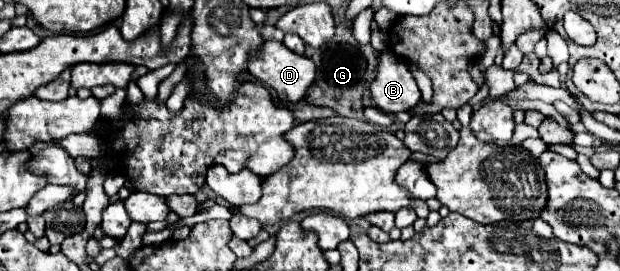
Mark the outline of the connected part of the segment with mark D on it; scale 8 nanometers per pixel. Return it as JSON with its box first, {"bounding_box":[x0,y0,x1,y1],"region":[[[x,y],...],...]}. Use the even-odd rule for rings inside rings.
{"bounding_box":[249,41,317,103],"region":[[[265,41],[263,55],[259,55],[259,59],[251,59],[249,73],[255,79],[263,81],[267,87],[271,87],[277,93],[277,99],[281,103],[297,103],[297,101],[301,101],[305,97],[307,89],[315,83],[317,67],[315,67],[315,63],[309,57],[297,55],[297,53],[289,51],[287,47],[283,47],[277,41]]]}

